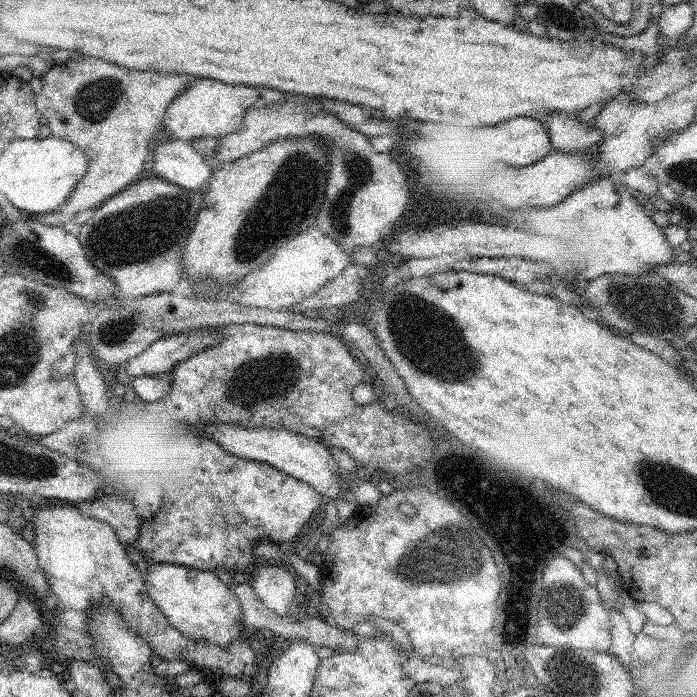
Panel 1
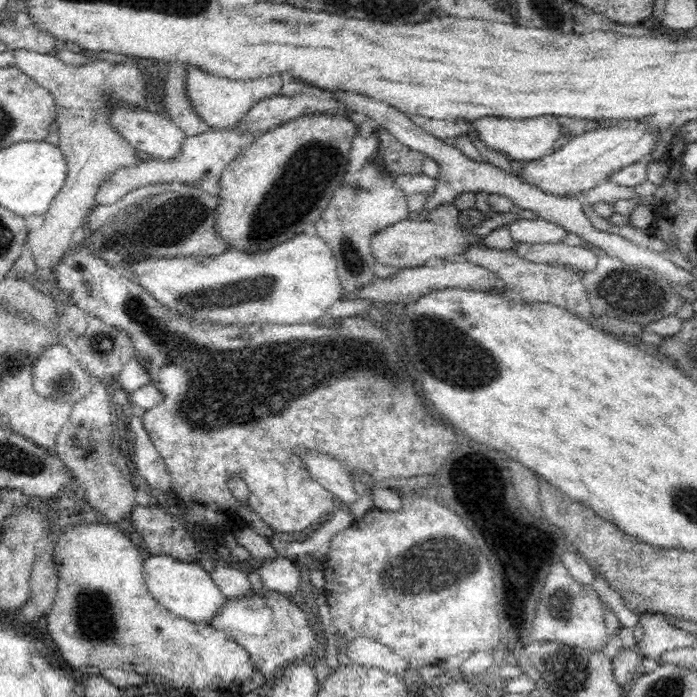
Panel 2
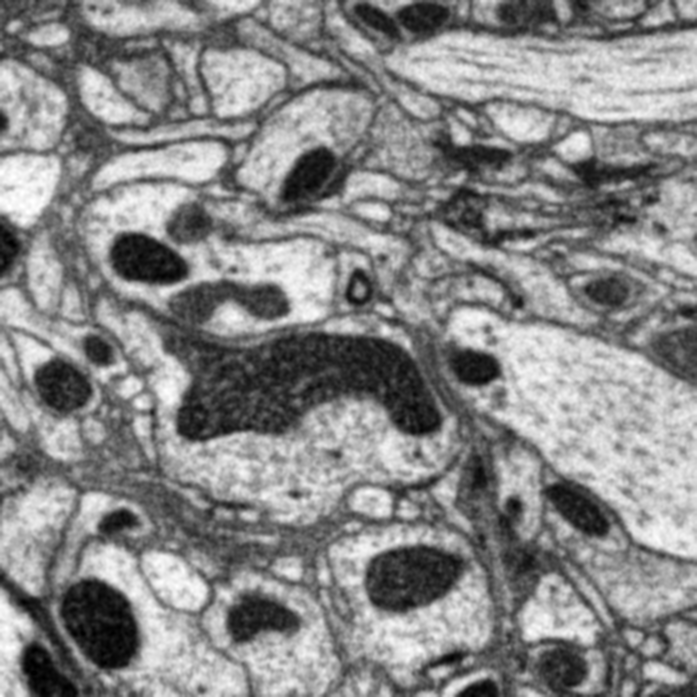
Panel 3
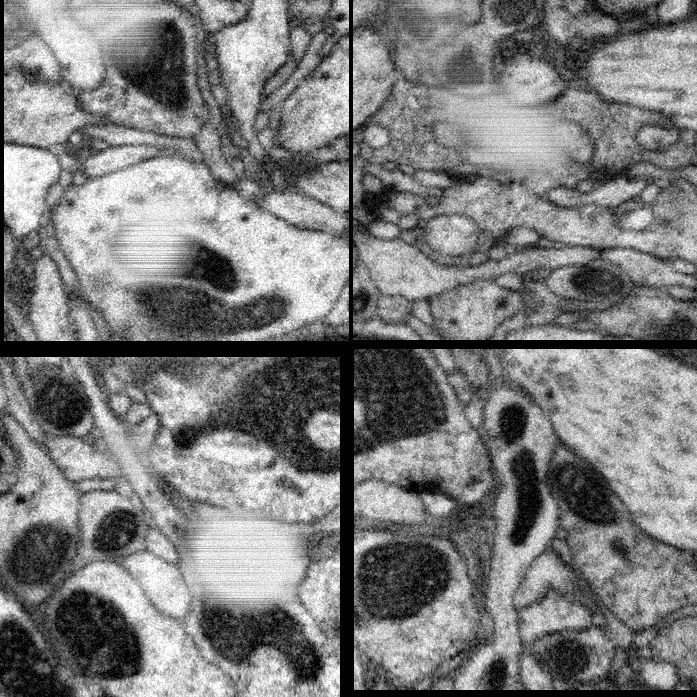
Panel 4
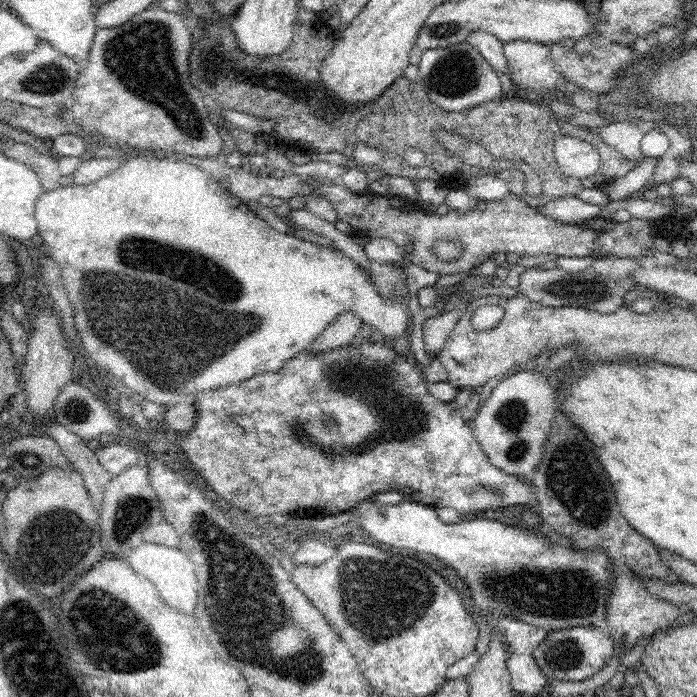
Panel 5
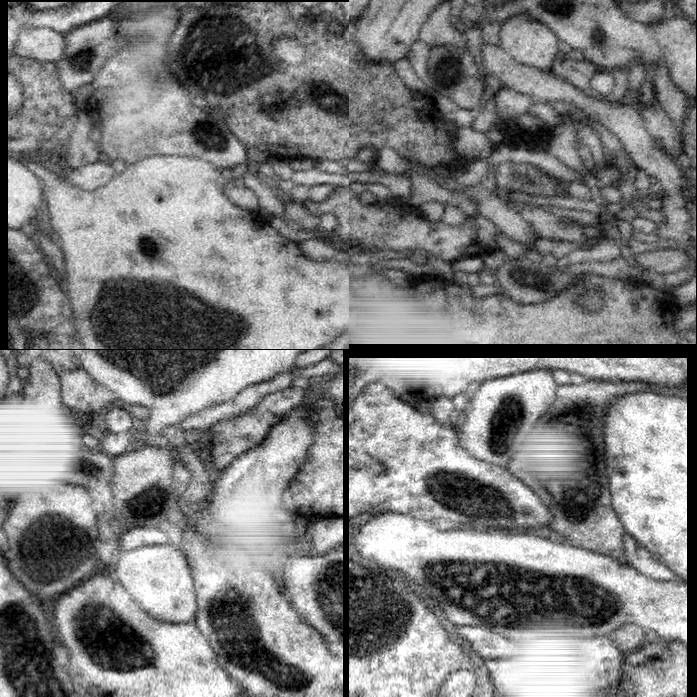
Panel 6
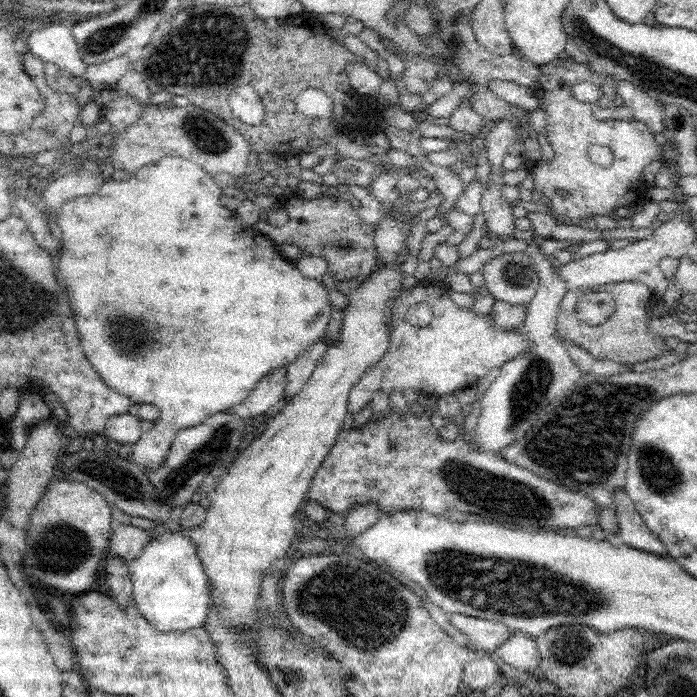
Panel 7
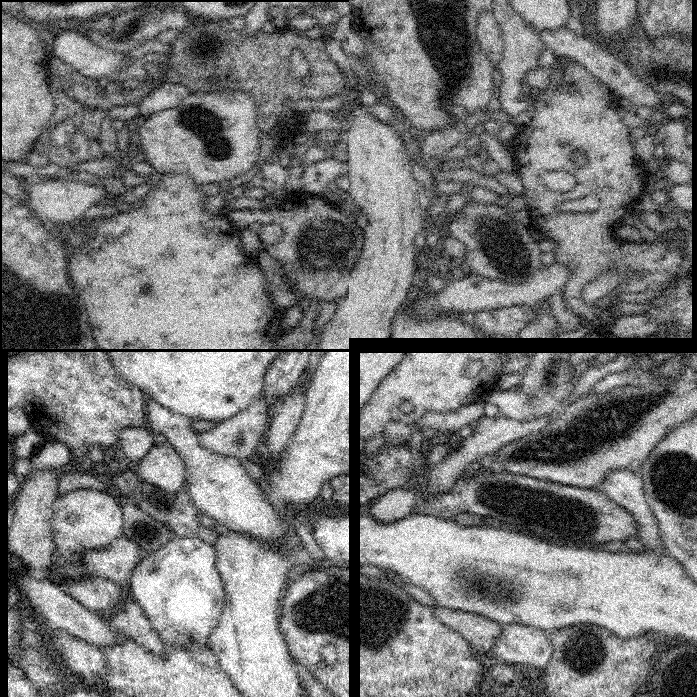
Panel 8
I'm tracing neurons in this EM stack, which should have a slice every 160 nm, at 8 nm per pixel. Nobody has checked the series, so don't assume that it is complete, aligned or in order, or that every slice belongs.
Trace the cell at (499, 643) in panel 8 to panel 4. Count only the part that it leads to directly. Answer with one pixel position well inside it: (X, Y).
(537, 680)

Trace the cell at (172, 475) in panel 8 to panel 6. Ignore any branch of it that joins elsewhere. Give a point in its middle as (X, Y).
(189, 305)

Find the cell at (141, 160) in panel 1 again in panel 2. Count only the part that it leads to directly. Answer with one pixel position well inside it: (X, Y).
(92, 148)

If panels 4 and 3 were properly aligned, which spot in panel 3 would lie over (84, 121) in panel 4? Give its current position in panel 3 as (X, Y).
(80, 129)

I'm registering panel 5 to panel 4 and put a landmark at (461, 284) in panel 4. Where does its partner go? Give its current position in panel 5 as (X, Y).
(457, 293)

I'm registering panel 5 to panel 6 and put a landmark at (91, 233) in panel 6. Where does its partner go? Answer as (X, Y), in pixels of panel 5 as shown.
(83, 232)

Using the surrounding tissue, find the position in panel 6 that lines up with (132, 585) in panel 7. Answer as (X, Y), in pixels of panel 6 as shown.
(126, 586)

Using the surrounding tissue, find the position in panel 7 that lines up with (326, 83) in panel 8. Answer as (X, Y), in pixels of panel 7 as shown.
(325, 82)

